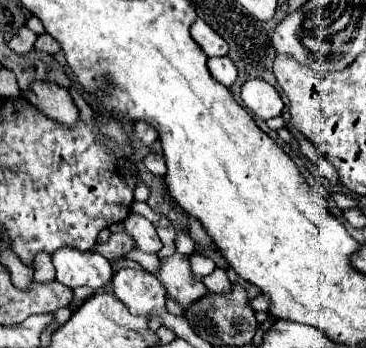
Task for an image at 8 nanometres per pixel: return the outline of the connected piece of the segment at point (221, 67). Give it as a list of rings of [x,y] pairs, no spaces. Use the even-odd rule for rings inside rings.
[[[211,57],[207,65],[209,65],[211,75],[219,83],[223,83],[225,87],[231,87],[235,83],[235,79],[237,79],[237,67],[233,65],[233,61],[229,57]]]

